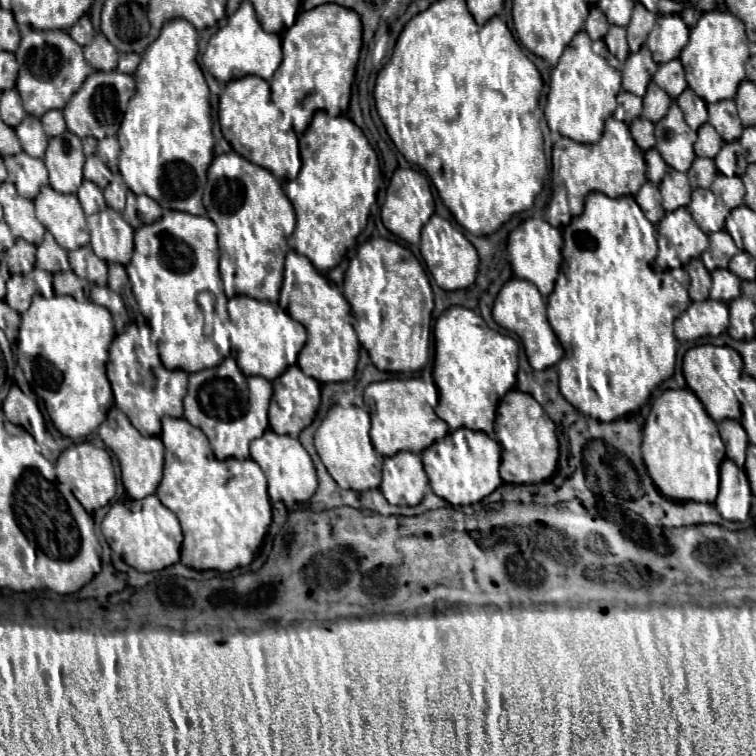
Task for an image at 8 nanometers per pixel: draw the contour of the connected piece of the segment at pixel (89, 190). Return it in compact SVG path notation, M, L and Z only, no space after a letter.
M84 181L82 187L78 189L76 197L82 203L82 209L86 211L86 215L92 215L92 213L98 213L98 211L106 209L106 201L104 201L104 195L102 195L102 189L92 181Z

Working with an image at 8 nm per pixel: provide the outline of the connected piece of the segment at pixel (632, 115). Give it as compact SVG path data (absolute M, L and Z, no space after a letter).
M622 91L618 95L618 109L616 109L613 116L619 121L630 123L640 115L642 115L642 99L638 95L634 95L634 93Z

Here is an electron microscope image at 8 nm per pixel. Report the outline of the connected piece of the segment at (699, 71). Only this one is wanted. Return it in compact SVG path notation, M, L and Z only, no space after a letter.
M708 11L704 13L696 27L690 31L690 41L680 53L680 61L686 71L688 87L706 103L716 103L722 99L734 99L738 83L746 79L746 59L750 57L750 41L746 39L740 19L734 19L728 11Z

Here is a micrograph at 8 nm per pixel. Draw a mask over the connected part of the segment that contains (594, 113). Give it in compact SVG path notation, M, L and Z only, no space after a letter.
M578 31L574 39L566 45L566 51L562 53L562 59L552 69L550 77L550 93L544 107L544 117L550 127L550 131L556 131L568 139L574 139L578 143L598 143L604 131L604 121L610 117L616 109L616 95L620 93L620 61L606 49L603 39L590 41L586 31Z

